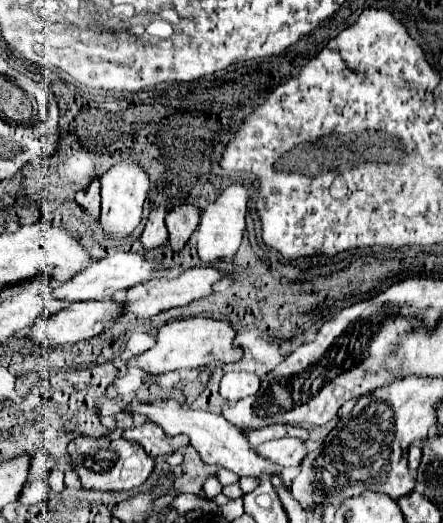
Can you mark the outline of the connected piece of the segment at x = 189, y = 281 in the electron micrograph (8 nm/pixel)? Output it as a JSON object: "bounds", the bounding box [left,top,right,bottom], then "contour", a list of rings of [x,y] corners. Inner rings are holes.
{"bounds":[121,266,225,318],"contour":[[[207,266],[207,268],[191,268],[185,270],[183,274],[179,274],[177,278],[153,278],[151,282],[143,282],[139,286],[133,286],[131,290],[125,290],[125,300],[123,300],[123,310],[121,316],[125,314],[133,314],[137,318],[151,318],[163,310],[175,308],[175,306],[185,306],[193,300],[205,298],[211,294],[211,286],[225,274],[217,272],[215,268]]]}

